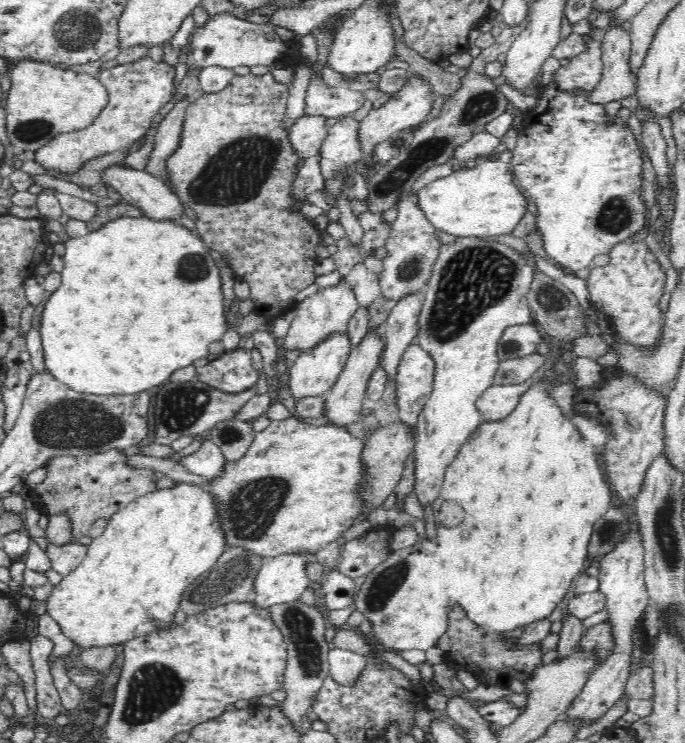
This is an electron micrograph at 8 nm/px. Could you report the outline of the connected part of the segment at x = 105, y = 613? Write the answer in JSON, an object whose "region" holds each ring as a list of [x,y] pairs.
{"region":[[[180,483],[169,489],[158,489],[150,494],[145,494],[131,500],[126,506],[116,509],[108,518],[108,524],[104,532],[97,538],[90,538],[84,558],[68,574],[62,575],[58,584],[52,585],[48,598],[44,600],[46,614],[58,624],[60,632],[74,644],[74,651],[86,648],[106,648],[128,642],[130,639],[146,636],[158,626],[169,626],[173,622],[174,613],[178,610],[181,597],[188,585],[204,572],[212,571],[215,562],[226,550],[223,542],[222,531],[219,529],[219,522],[215,516],[215,505],[209,494],[198,486]]]}

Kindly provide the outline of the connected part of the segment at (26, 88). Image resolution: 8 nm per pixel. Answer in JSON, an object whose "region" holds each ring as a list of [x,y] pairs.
{"region":[[[22,59],[11,66],[10,88],[4,94],[7,142],[14,151],[36,150],[57,134],[88,126],[106,104],[104,85],[88,73],[62,69],[40,60]]]}

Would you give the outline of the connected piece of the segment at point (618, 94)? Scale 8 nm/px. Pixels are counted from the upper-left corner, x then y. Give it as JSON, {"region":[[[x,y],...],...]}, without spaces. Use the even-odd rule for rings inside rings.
{"region":[[[621,26],[610,28],[601,44],[601,75],[585,98],[592,105],[605,106],[620,102],[635,93],[637,75],[634,75],[628,31]]]}

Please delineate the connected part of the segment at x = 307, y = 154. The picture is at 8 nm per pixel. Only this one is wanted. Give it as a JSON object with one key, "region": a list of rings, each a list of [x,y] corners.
{"region":[[[302,116],[287,129],[287,139],[294,156],[306,159],[316,156],[320,143],[327,135],[326,118]]]}

